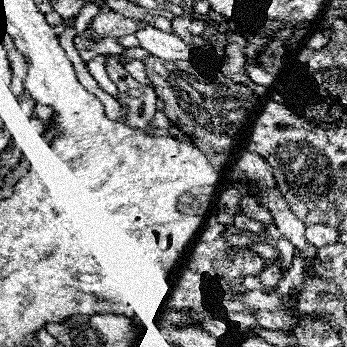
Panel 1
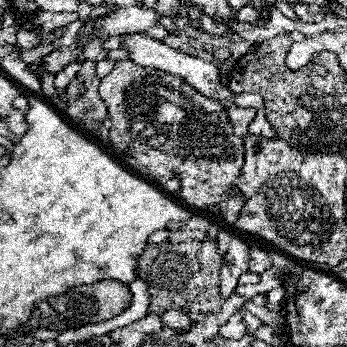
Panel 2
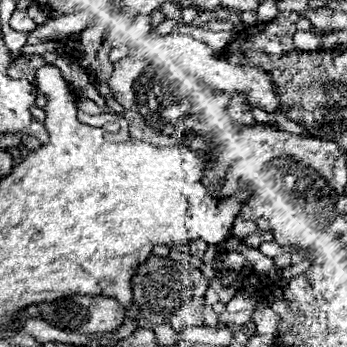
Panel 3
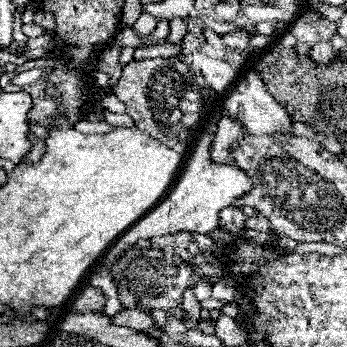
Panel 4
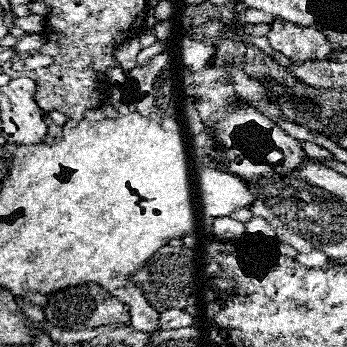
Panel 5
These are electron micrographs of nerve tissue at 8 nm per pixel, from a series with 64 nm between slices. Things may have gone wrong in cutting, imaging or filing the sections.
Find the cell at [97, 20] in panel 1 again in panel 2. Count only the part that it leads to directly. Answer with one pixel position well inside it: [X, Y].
[125, 20]

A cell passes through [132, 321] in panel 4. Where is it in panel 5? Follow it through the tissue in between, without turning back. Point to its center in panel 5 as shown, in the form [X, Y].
[172, 319]

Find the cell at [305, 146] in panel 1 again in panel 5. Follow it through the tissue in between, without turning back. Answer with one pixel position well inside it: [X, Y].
[319, 208]

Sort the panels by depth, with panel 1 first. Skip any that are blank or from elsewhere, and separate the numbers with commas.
1, 2, 3, 4, 5

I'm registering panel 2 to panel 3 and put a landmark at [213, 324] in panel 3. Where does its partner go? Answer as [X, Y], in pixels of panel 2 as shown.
[223, 302]

